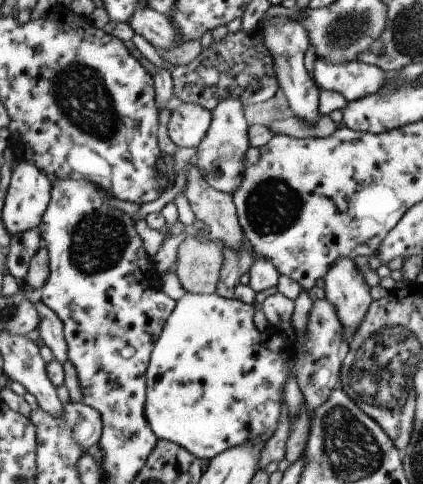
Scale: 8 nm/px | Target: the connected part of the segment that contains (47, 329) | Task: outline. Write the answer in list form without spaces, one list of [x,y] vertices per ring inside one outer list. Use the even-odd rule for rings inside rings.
[[[41,300],[34,303],[34,305],[40,313],[38,331],[43,343],[52,349],[56,360],[63,364],[66,363],[69,360],[69,347],[65,336],[65,323],[56,311],[52,311]]]

